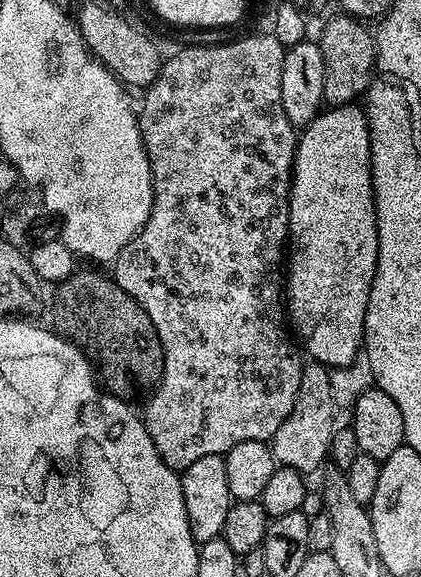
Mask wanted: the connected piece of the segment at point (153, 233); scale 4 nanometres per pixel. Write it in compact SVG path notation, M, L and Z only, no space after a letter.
M271 34L245 36L242 40L217 44L214 48L182 47L175 58L162 63L158 77L152 85L144 89L145 101L139 104L141 137L149 155L153 179L153 205L141 233L127 242L125 249L112 261L111 275L126 294L135 298L139 306L143 306L161 339L165 373L148 397L149 405L143 411L143 419L161 460L174 470L183 470L199 458L224 456L226 452L239 446L239 442L272 441L275 430L279 430L279 426L283 426L283 422L291 414L295 398L299 394L302 353L291 339L291 332L287 327L287 308L283 303L283 253L286 251L289 235L289 187L299 135L298 129L294 128L283 110L281 63L285 50Z

